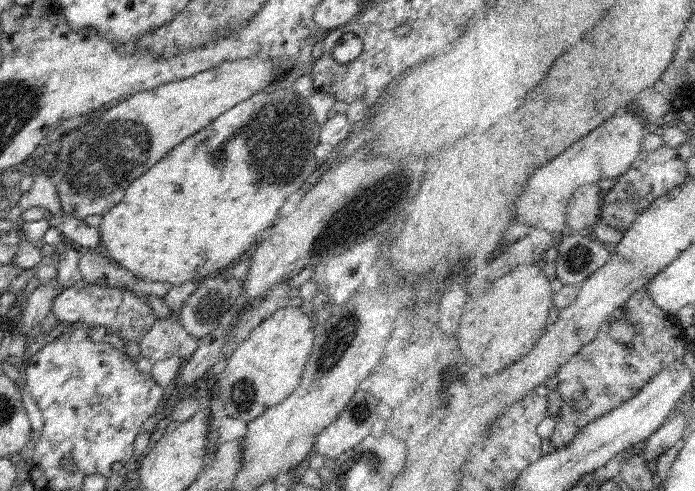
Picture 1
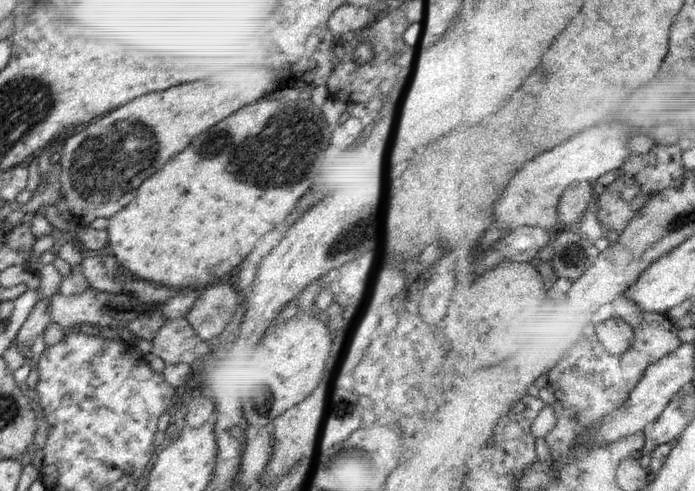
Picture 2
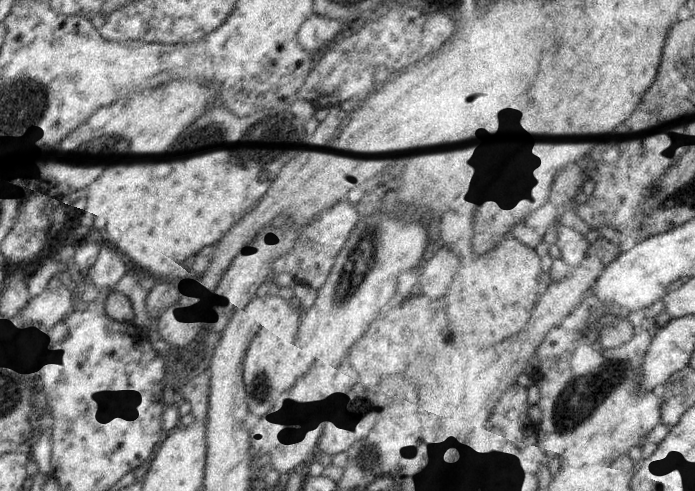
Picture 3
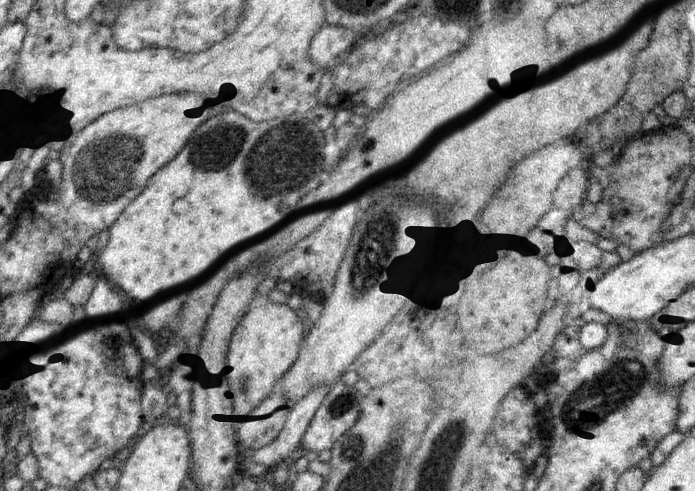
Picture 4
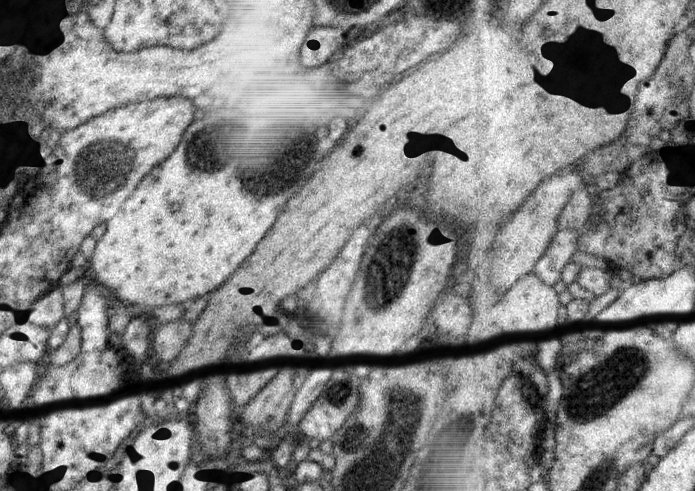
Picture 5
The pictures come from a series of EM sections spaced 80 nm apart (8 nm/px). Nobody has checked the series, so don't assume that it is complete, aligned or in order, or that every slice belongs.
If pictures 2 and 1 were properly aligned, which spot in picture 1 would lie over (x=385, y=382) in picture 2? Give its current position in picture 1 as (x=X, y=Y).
(x=397, y=385)

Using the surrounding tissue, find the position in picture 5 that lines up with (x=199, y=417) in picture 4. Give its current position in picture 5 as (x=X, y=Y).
(x=201, y=408)

